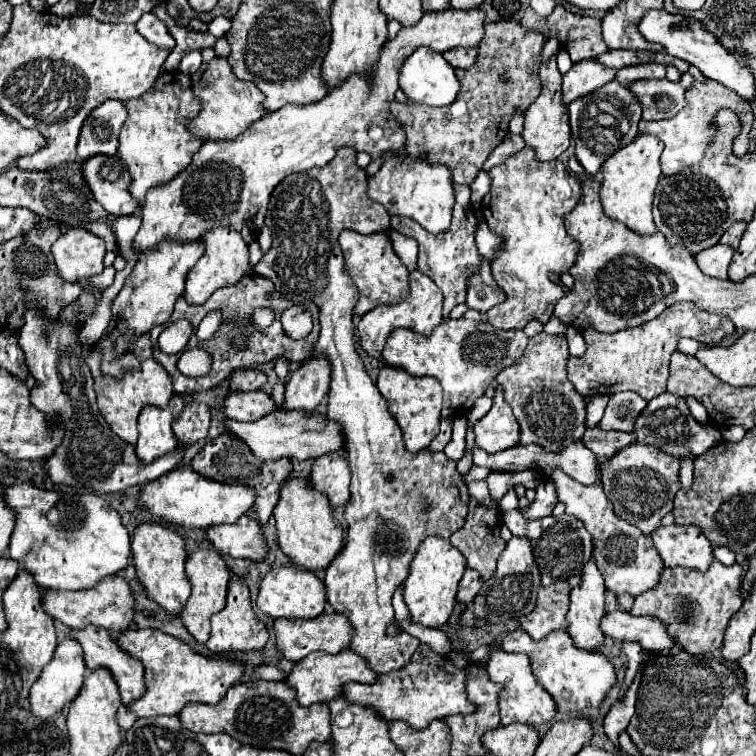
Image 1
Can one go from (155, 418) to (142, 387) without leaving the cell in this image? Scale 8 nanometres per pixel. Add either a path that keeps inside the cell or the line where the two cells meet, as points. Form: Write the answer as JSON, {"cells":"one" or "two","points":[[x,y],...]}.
{"cells":"two","points":[[135,445],[139,437],[137,422],[138,417],[142,412],[142,409],[147,406],[169,408],[169,402],[175,393]]}

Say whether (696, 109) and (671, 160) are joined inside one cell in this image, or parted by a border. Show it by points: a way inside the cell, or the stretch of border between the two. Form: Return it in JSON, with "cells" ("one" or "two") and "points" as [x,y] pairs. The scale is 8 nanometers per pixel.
{"cells":"one","points":[[685,148]]}

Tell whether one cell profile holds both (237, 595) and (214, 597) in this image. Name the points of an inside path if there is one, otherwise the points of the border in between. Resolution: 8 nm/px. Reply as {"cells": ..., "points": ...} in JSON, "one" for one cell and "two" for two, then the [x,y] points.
{"cells":"two","points":[[206,644],[210,638],[210,619],[214,613],[222,611],[225,607],[229,580],[232,574]]}

